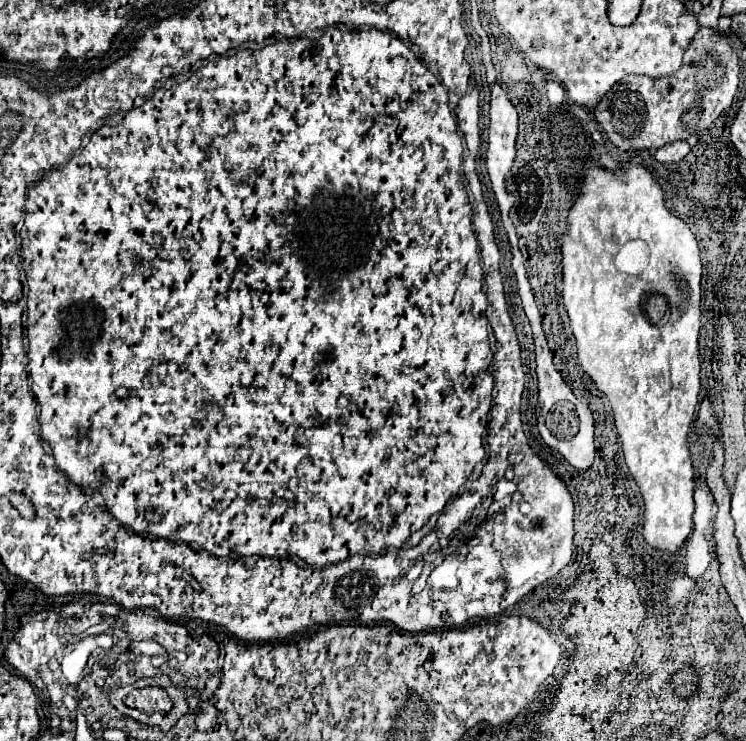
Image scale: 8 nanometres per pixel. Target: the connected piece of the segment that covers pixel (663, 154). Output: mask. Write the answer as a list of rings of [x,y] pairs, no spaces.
[[[677,140],[677,142],[671,142],[671,144],[665,144],[657,150],[655,158],[663,164],[671,164],[671,162],[679,162],[687,152],[689,152],[689,144],[685,140]]]

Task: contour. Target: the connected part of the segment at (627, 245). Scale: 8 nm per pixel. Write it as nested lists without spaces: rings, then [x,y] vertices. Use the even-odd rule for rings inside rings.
[[[625,162],[615,170],[601,168],[601,166],[585,166],[583,178],[579,182],[579,192],[573,196],[573,204],[569,208],[567,216],[567,228],[561,238],[561,266],[563,266],[563,302],[565,310],[571,320],[571,330],[577,340],[577,352],[579,352],[579,362],[585,373],[593,378],[593,382],[599,391],[603,392],[610,404],[613,404],[615,422],[617,422],[617,432],[621,434],[623,442],[623,456],[627,462],[627,468],[631,476],[637,480],[641,496],[645,500],[645,522],[643,522],[643,538],[647,544],[651,544],[657,550],[667,550],[667,552],[677,552],[679,546],[685,542],[693,528],[694,513],[694,469],[692,466],[691,452],[689,452],[689,432],[693,420],[695,420],[695,402],[699,402],[699,330],[701,330],[701,250],[697,246],[697,240],[691,232],[691,228],[677,218],[677,214],[667,206],[667,194],[659,180],[647,170],[645,166],[637,162]],[[651,294],[663,294],[669,302],[671,308],[671,318],[665,324],[665,328],[659,328],[649,322],[649,318],[643,312],[643,302]]]

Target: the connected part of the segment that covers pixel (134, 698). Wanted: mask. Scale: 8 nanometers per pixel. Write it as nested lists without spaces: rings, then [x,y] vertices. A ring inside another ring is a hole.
[[[160,687],[135,689],[125,699],[125,704],[131,708],[137,708],[148,713],[157,710],[166,714],[171,708],[171,702],[169,702],[165,690]]]

